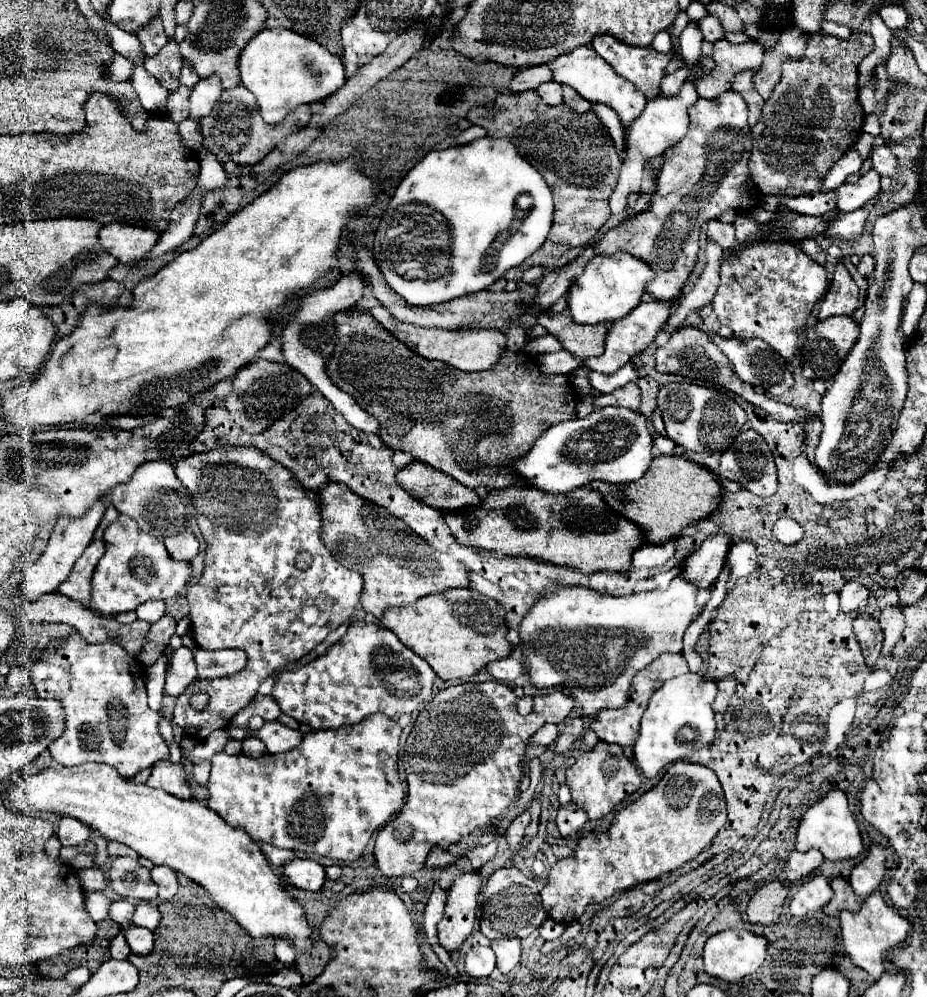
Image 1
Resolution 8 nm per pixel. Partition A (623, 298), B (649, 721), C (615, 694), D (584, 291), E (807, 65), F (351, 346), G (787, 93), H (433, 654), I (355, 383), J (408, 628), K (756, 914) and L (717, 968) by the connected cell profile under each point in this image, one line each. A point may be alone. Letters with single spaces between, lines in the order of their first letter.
A D
B
C
E G
F I
H J
K
L

